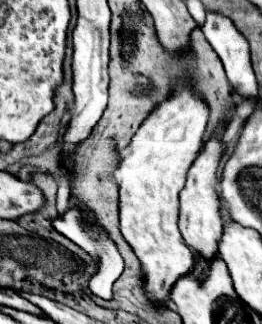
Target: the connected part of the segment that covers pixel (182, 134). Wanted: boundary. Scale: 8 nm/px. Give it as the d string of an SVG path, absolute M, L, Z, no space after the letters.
M178 89L170 95L168 101L160 103L156 111L140 125L136 135L132 137L132 143L128 147L128 153L124 155L120 167L116 169L116 183L120 193L120 233L126 239L126 243L134 249L136 257L140 259L142 269L142 281L144 281L144 293L148 301L154 307L166 307L168 295L174 283L188 275L194 269L194 253L184 245L184 239L178 231L178 193L184 187L186 173L196 159L196 155L202 149L202 135L208 123L208 105L196 97L188 89Z

